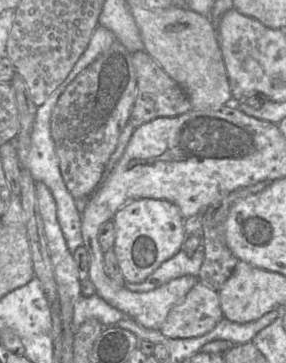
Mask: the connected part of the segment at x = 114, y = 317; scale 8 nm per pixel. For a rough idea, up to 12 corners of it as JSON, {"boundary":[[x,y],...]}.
{"boundary":[[98,294],[74,305],[75,332],[88,319],[116,327],[127,316]]}

